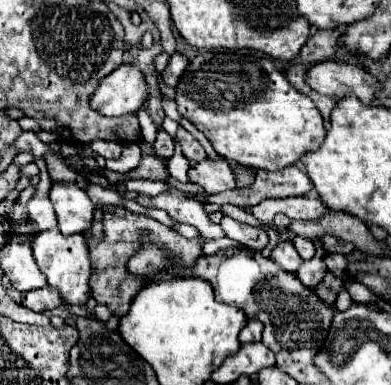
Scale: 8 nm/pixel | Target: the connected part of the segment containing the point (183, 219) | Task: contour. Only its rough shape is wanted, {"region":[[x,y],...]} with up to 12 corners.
{"region":[[180,191],[138,195],[142,207],[164,209],[174,221],[198,229],[200,239],[220,239],[222,227],[202,203]]}

